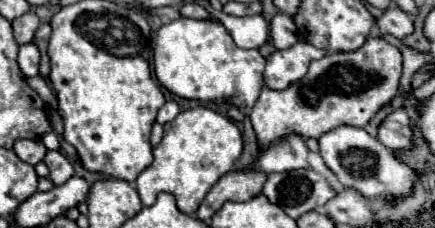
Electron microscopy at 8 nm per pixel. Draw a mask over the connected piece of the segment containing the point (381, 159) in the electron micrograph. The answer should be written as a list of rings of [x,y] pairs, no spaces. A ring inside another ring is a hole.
[[[340,126],[320,136],[318,144],[324,164],[338,176],[342,186],[354,188],[362,192],[366,198],[376,198],[376,196],[402,198],[412,192],[416,178],[414,170],[410,170],[404,160],[394,156],[382,142],[372,138],[366,130],[354,126]]]

